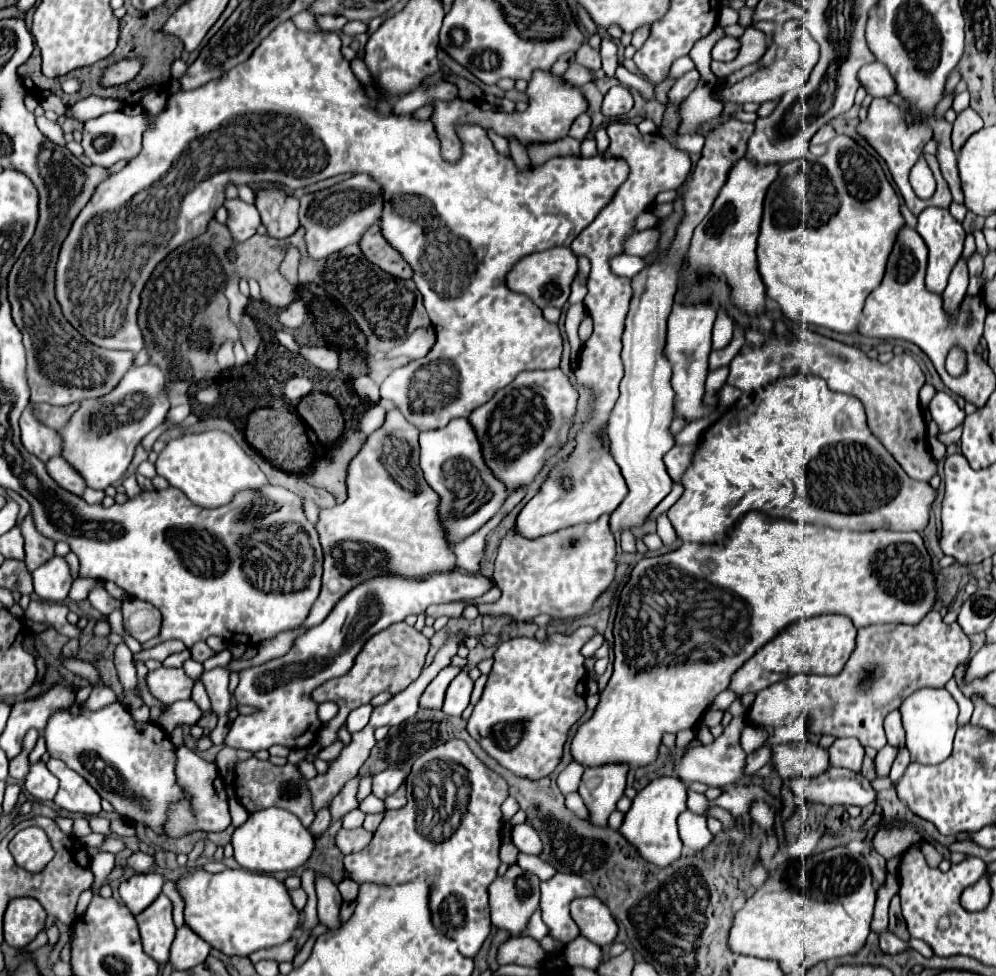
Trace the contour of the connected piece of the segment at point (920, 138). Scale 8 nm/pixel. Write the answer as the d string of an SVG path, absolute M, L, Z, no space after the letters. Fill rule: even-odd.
M873 98L871 106L869 106L869 112L867 112L867 118L863 122L859 122L859 126L857 126L857 134L861 138L865 138L867 144L873 146L873 150L885 160L885 164L887 164L887 168L889 168L889 172L891 172L891 176L893 176L893 180L895 180L895 184L897 184L897 188L899 188L899 192L901 192L901 196L903 196L903 200L907 204L907 208L913 214L921 214L929 206L949 208L953 198L951 198L951 192L947 188L947 182L943 180L943 176L939 176L939 166L937 166L935 156L927 154L925 160L933 170L933 176L937 180L937 190L929 200L921 200L921 198L915 196L915 192L913 192L913 188L909 184L909 170L917 162L917 158L921 156L923 146L925 146L927 138L931 136L931 132L927 132L927 128L919 128L919 124L915 124L915 128L903 128L903 124L899 124L899 116L903 116L903 112L899 112L897 104L893 104L893 102L885 100L885 98Z

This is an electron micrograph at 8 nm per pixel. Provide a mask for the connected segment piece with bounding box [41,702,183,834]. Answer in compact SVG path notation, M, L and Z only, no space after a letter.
M81 702L77 706L79 714L75 716L71 708L63 708L47 720L41 734L49 756L63 760L71 770L81 774L101 798L113 804L119 816L137 824L143 822L157 834L165 834L163 816L167 816L167 804L183 796L173 774L175 744L155 722L135 722L121 702L107 704L99 710L89 710Z

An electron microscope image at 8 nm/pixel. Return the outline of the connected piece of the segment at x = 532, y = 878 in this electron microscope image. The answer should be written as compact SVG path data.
M511 866L505 876L491 884L489 906L493 926L519 934L539 908L539 878L519 866Z

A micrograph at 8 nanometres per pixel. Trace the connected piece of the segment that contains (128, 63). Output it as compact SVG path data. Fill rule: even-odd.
M131 58L131 60L117 60L113 64L107 66L107 70L101 76L101 86L119 86L119 84L127 84L131 82L139 70L143 68L143 60L141 58Z

